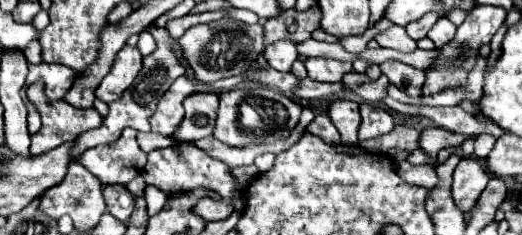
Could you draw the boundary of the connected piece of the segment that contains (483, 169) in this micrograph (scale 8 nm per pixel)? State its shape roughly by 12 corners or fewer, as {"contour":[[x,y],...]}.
{"contour":[[464,157],[454,169],[452,197],[468,213],[492,179],[486,163]]}

